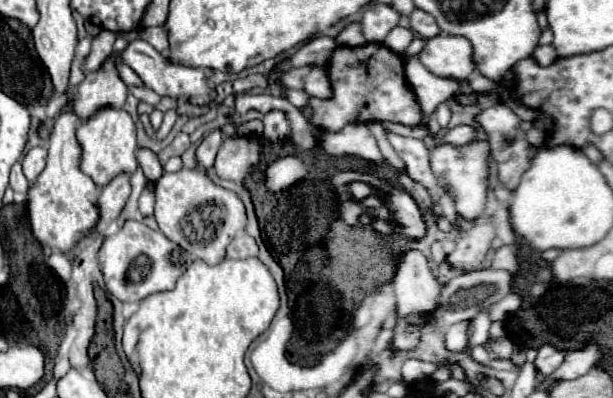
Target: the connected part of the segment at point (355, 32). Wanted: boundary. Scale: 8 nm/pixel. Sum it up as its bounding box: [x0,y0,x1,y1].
[336,23,366,47]

